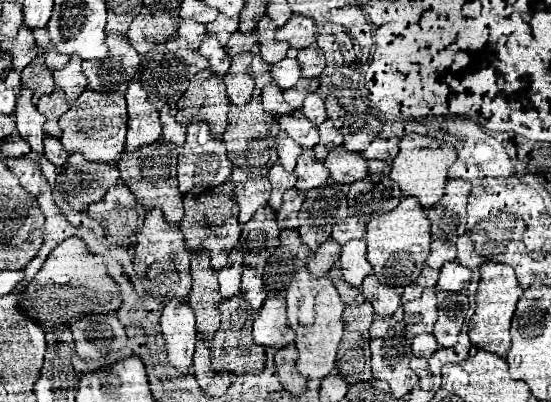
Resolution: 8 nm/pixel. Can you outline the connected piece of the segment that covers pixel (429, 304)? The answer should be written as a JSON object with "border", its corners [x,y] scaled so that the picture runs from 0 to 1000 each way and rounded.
{"border":[[[771,719],[760,744],[735,754],[731,769],[735,769],[731,803],[742,828],[760,833],[786,823],[786,808],[793,799],[793,754],[786,719]]]}

